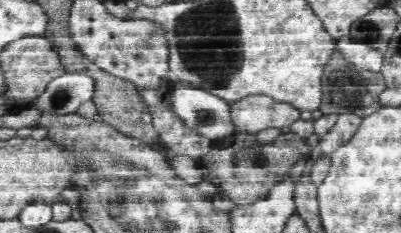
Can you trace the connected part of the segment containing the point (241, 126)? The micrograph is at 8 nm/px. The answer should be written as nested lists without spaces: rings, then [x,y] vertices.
[[[247,95],[239,100],[227,100],[235,133],[255,135],[260,130],[286,130],[298,121],[302,111],[289,103],[273,100],[270,95]]]

